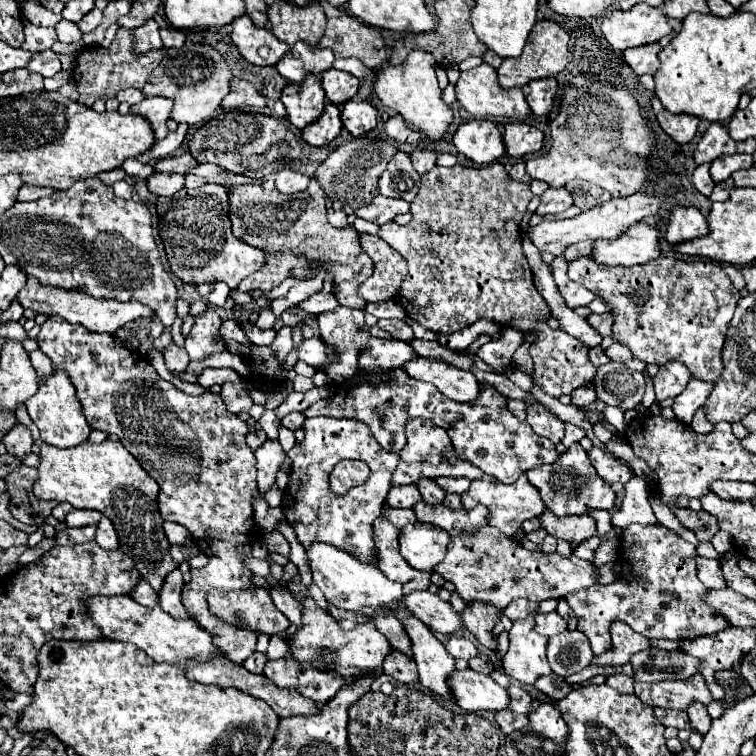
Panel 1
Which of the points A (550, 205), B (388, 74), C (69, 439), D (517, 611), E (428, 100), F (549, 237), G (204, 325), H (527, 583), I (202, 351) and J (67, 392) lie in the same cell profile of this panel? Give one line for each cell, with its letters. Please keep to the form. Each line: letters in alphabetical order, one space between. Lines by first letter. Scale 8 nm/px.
A
B E
C J
D
F
G I
H

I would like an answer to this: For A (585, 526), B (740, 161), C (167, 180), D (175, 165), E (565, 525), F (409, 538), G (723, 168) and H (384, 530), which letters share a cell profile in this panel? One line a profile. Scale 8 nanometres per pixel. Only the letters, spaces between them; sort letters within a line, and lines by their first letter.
A E
B G
C
D
F
H

